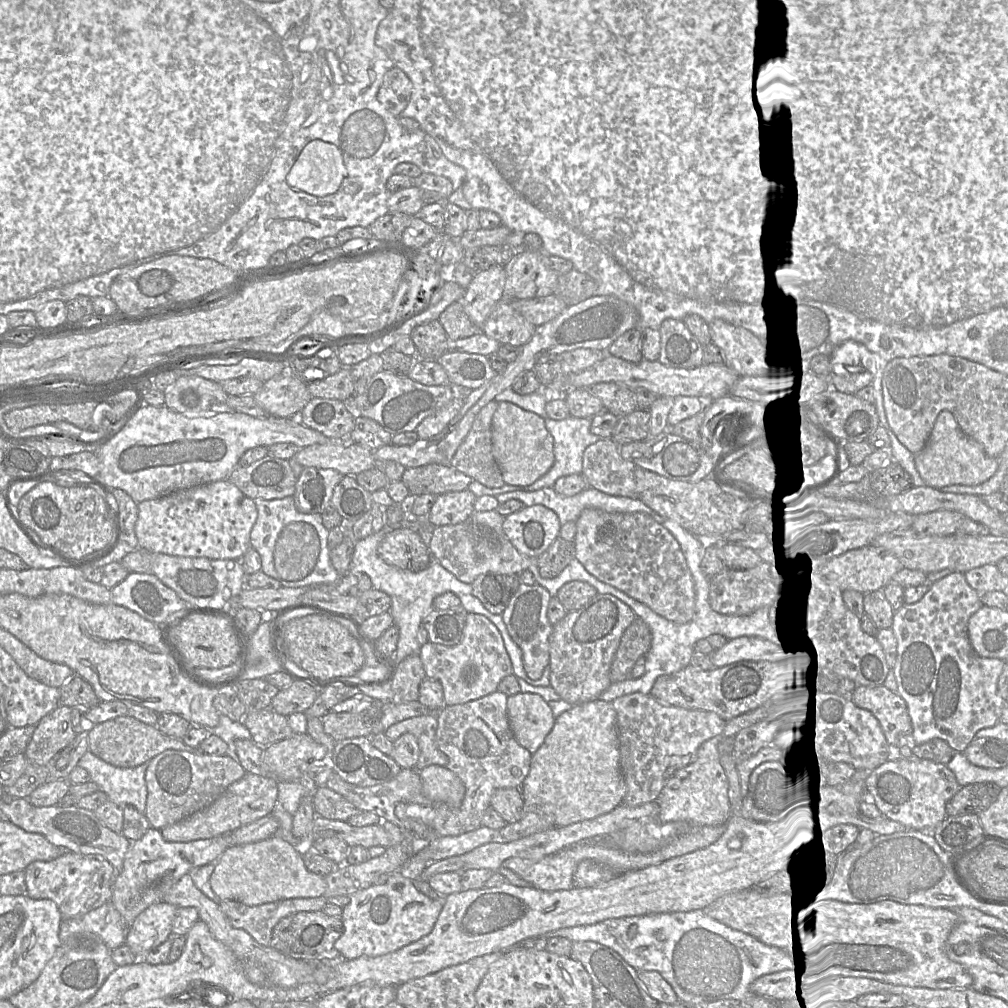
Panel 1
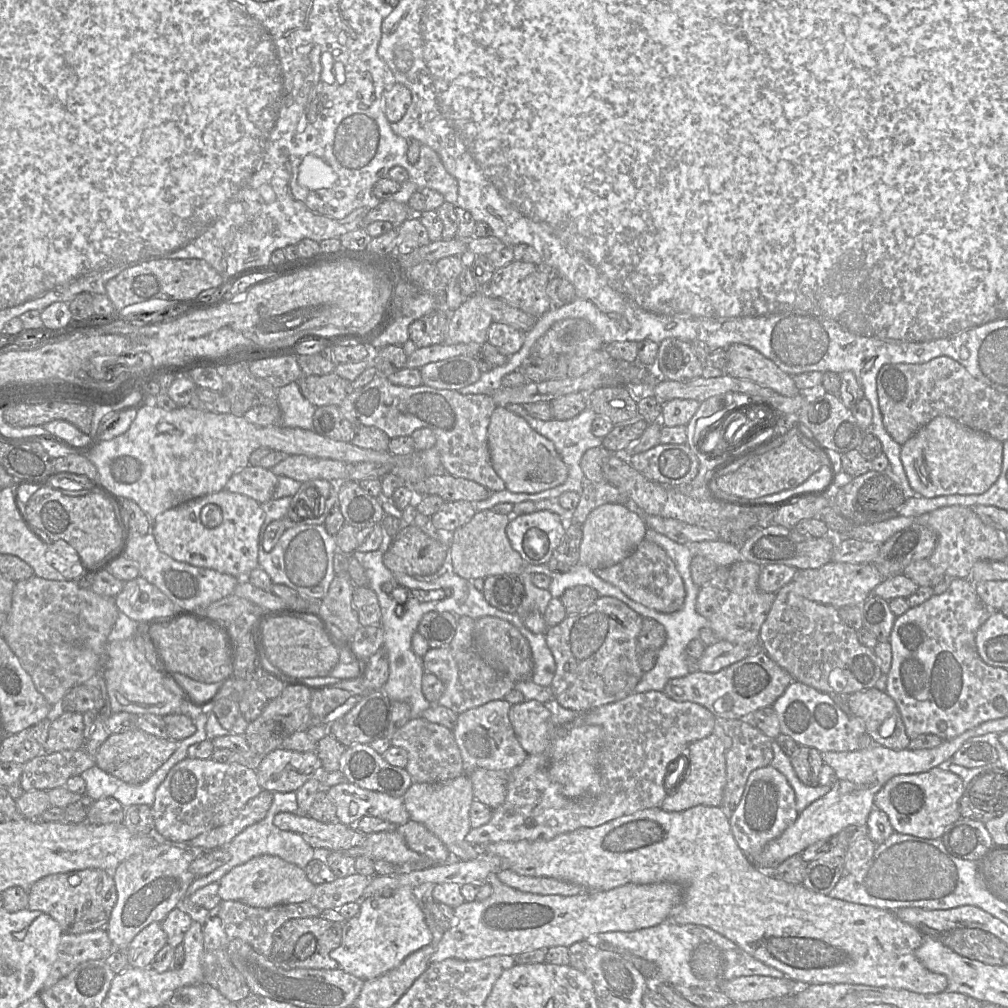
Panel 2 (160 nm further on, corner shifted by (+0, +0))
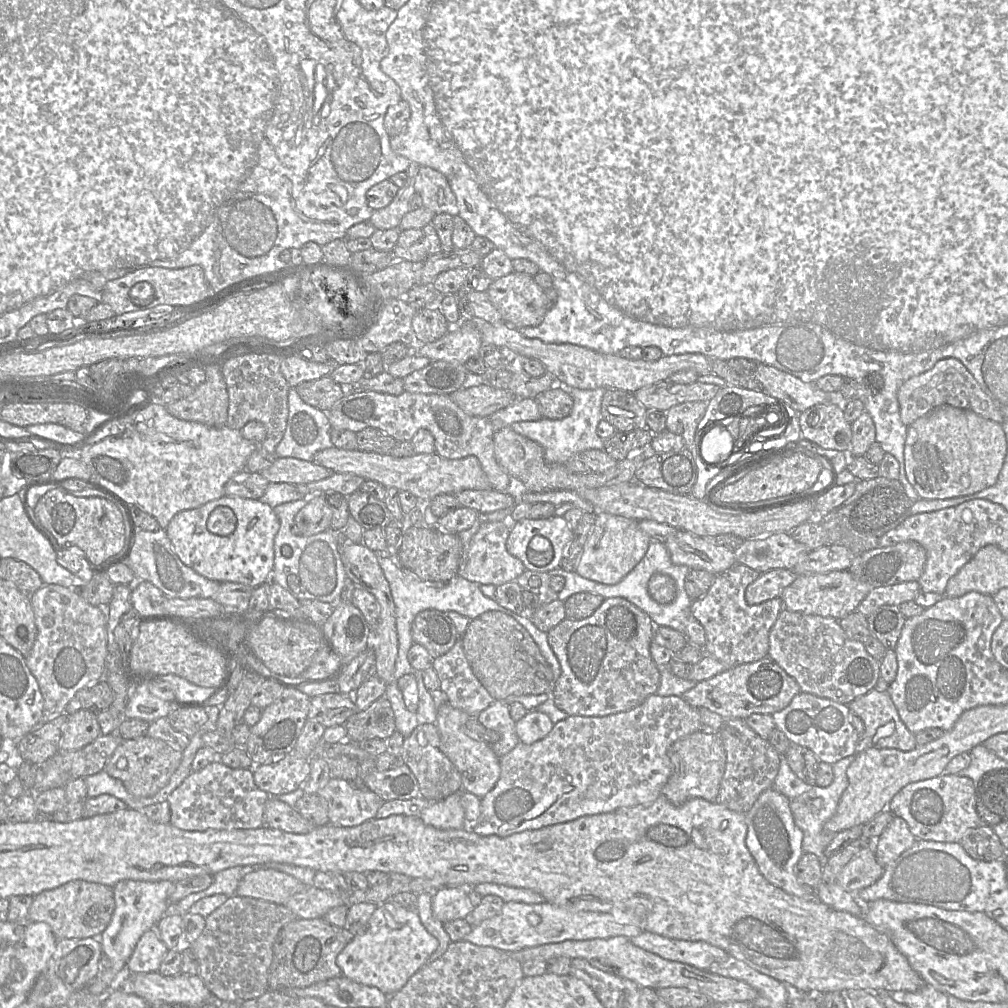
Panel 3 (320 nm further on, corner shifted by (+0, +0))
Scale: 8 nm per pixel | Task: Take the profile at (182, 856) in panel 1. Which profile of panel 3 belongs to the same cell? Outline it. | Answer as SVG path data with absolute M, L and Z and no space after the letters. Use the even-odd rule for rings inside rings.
M121 880L114 887L115 910L107 928L99 936L102 952L112 960L112 967L102 970L87 985L90 993L106 996L126 973L126 965L140 937L155 928L159 920L171 910L170 895L175 883L168 880L138 881Z

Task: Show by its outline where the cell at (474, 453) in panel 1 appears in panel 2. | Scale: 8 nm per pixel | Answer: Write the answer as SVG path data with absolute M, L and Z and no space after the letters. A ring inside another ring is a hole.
M378 374L361 389L352 390L340 404L339 410L353 425L374 426L385 432L390 439L411 436L420 428L432 430L436 437L435 446L446 473L474 481L493 493L506 489L504 481L492 467L488 447L488 426L496 407L488 394L463 395L458 390L436 389L423 384L417 387L397 386L389 382L386 376Z

